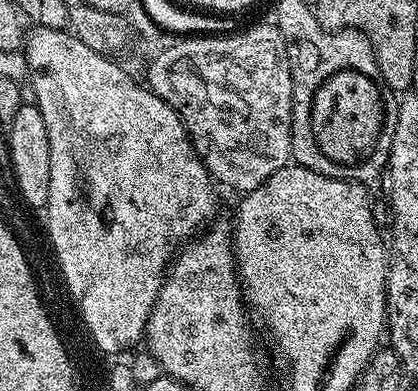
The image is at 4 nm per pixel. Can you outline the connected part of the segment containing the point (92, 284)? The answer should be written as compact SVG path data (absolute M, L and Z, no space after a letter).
M33 27L28 30L27 36L23 42L23 52L25 55L25 66L29 69L29 76L27 78L27 85L33 88L32 100L39 107L39 115L43 115L43 123L47 125L47 144L51 147L51 186L52 193L50 194L50 224L53 231L53 240L57 242L57 249L60 249L61 262L64 262L65 273L68 273L69 283L72 285L73 292L77 294L77 299L81 301L81 308L84 309L82 315L79 316L80 324L85 324L87 332L93 336L93 341L102 349L105 353L121 353L124 349L129 349L133 344L140 342L145 335L145 324L147 319L151 315L151 307L155 303L155 299L159 295L162 283L165 282L167 276L167 270L174 260L175 254L182 248L183 243L188 243L198 236L214 220L213 216L217 213L217 193L215 188L215 182L209 175L209 170L206 169L205 164L201 162L200 157L197 156L197 152L193 149L193 143L189 139L189 132L185 129L185 125L181 122L181 116L176 113L173 106L169 105L160 97L155 95L153 90L146 87L144 84L136 85L133 82L133 77L124 69L121 65L116 65L112 56L105 56L98 53L98 51L91 50L90 47L79 39L73 37L72 32L65 29L43 29L40 27Z

